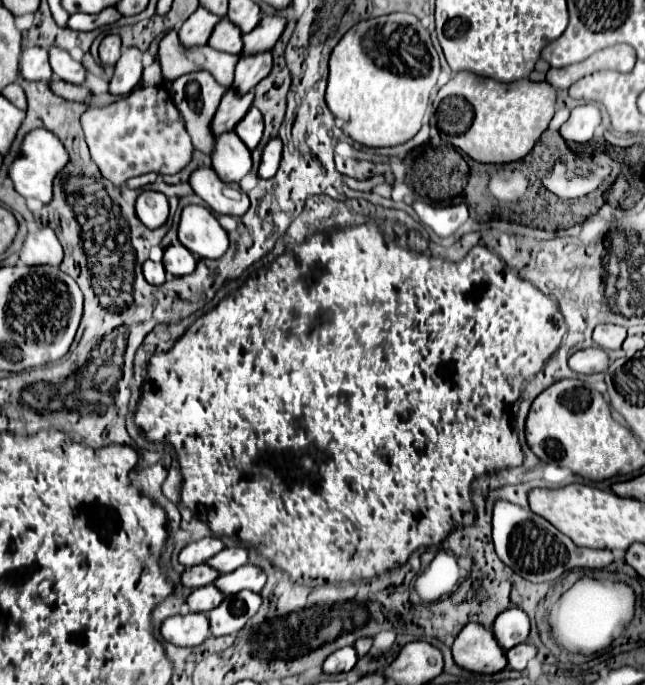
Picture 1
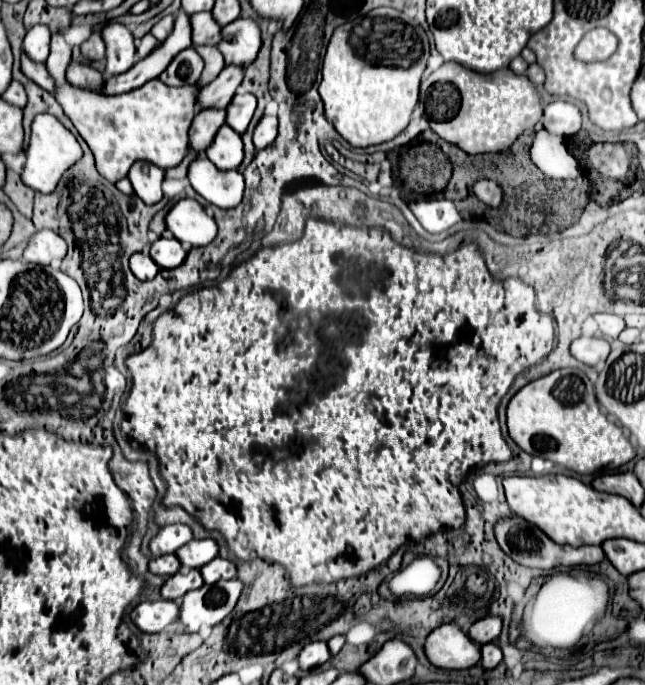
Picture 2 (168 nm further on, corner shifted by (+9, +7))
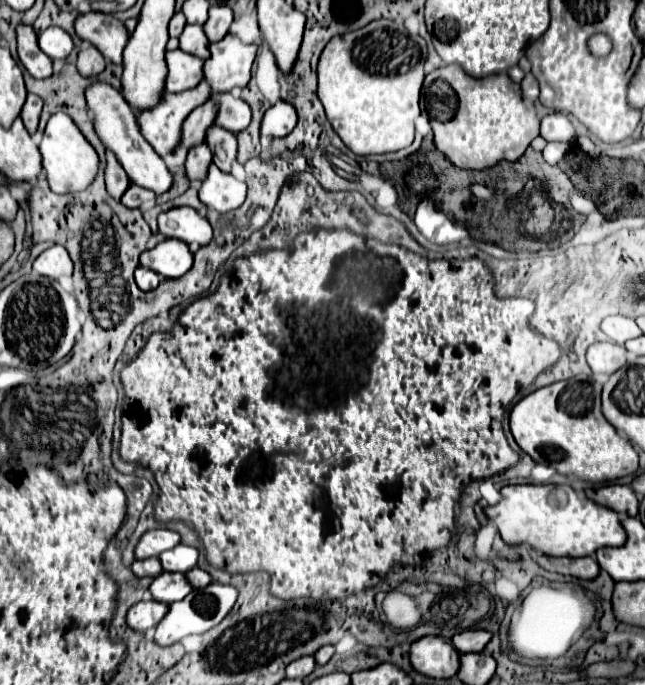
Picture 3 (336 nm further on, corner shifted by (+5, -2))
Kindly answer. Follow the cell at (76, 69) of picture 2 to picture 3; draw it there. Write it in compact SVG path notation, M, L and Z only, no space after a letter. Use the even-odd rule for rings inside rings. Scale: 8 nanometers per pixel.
M94 81L92 85L86 87L84 91L88 109L94 111L96 119L98 119L98 137L102 139L102 143L114 151L114 155L118 157L118 161L122 163L124 171L128 173L130 181L138 187L144 187L156 195L166 193L172 187L172 175L164 163L162 157L158 157L154 153L154 149L142 139L142 135L138 135L138 125L134 123L134 113L132 107L128 105L128 101L120 95L120 91L116 91L112 85L102 83L102 81Z

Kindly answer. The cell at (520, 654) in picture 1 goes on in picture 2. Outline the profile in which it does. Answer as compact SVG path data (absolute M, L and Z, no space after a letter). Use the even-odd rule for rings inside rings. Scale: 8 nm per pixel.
M488 642L480 646L480 664L482 668L496 668L502 660L502 650L498 648L496 642Z

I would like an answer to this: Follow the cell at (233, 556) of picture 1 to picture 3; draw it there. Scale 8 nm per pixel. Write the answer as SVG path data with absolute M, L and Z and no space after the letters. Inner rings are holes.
M178 545L174 551L164 551L160 555L164 571L170 573L186 573L198 565L198 549L190 545Z

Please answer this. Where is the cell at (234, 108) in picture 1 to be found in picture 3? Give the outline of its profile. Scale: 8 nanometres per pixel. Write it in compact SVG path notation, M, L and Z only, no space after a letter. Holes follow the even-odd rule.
M200 143L198 147L192 147L186 157L186 173L190 181L202 181L206 177L210 163L212 163L212 151L208 143Z

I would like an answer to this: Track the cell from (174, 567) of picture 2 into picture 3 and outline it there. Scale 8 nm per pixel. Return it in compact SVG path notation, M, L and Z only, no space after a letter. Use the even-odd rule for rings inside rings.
M144 559L144 561L134 561L132 565L132 571L138 575L138 577L158 577L162 573L162 563L160 559Z

